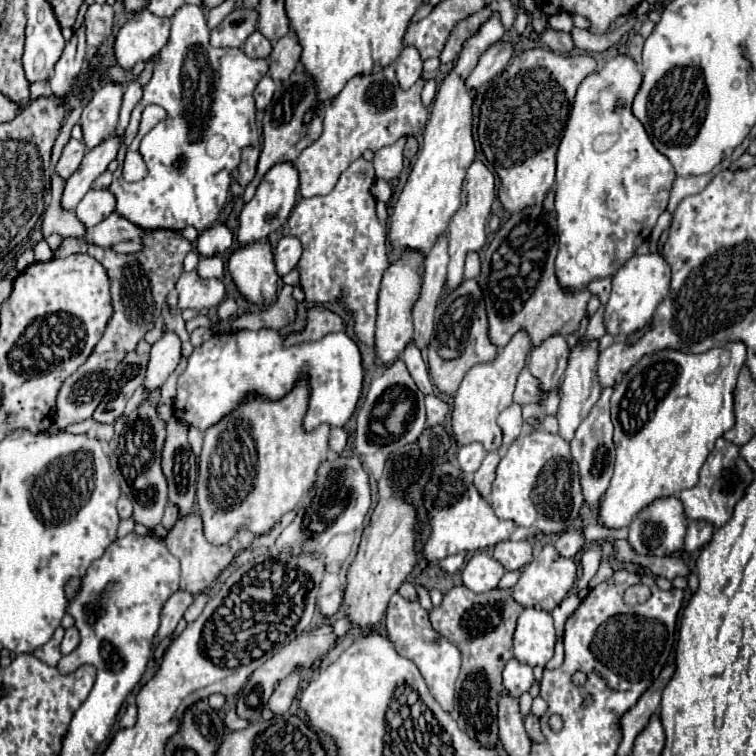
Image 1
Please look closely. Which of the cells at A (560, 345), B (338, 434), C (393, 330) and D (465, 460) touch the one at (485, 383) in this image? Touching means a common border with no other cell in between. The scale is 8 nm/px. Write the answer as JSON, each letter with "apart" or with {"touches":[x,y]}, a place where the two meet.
{"A":{"touches":[528,356]},"B":"apart","C":"apart","D":{"touches":[474,441]}}

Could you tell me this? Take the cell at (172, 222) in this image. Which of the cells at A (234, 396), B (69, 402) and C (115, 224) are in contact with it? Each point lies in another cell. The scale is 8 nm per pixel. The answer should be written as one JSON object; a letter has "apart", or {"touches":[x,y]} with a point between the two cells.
{"A":"apart","B":{"touches":[163,229]},"C":{"touches":[130,222]}}

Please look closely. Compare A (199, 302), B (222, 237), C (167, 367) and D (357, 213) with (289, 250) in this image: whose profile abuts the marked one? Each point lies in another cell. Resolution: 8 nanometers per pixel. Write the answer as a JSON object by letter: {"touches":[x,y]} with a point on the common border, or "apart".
{"A":"apart","B":"apart","C":"apart","D":{"touches":[299,242]}}

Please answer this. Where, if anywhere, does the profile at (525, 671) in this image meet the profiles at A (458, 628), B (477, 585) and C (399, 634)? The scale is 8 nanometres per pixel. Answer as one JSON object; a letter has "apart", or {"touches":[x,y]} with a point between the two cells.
{"A":{"touches":[502,671]},"B":"apart","C":"apart"}

